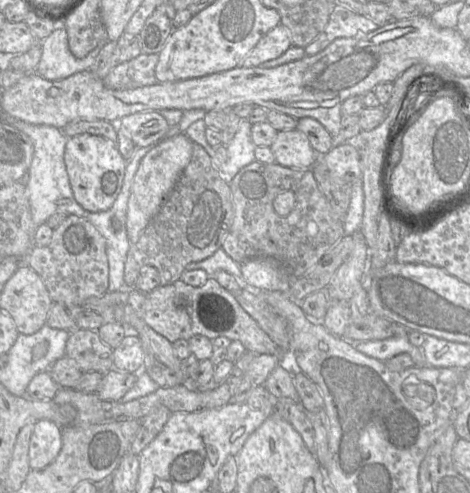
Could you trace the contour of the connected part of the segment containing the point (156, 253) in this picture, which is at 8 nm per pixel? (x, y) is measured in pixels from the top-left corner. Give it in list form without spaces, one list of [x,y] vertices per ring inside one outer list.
[[[193,142],[189,164],[138,241],[130,245],[124,270],[127,287],[125,303],[143,319],[146,293],[134,288],[141,268],[148,265],[155,267],[160,275],[160,286],[176,282],[189,263],[205,260],[222,248],[232,225],[233,215],[230,184],[219,176],[206,150]]]

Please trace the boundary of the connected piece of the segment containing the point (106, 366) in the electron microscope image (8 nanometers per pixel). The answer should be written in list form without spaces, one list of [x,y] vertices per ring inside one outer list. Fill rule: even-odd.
[[[76,329],[70,332],[65,352],[77,362],[82,372],[104,374],[113,369],[113,349],[101,340],[95,330]]]

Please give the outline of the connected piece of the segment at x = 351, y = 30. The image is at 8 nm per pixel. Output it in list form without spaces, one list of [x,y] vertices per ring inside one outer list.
[[[335,3],[324,30],[310,44],[304,47],[306,55],[315,55],[325,49],[333,40],[354,37],[359,33],[376,30],[378,25],[366,15],[355,13],[347,6]]]

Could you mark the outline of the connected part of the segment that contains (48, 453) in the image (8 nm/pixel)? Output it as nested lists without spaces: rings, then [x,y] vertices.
[[[47,419],[36,421],[29,443],[30,468],[44,469],[56,459],[61,448],[62,427]]]

